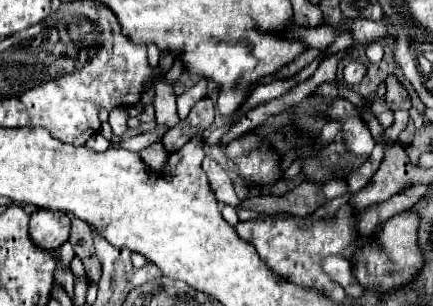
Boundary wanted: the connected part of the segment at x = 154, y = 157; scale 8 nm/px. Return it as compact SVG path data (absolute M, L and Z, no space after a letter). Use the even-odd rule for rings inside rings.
M155 142L155 144L151 144L149 148L141 150L139 156L141 156L153 170L161 170L163 164L165 164L165 160L167 160L167 152L163 150L163 144L161 144L161 142Z

